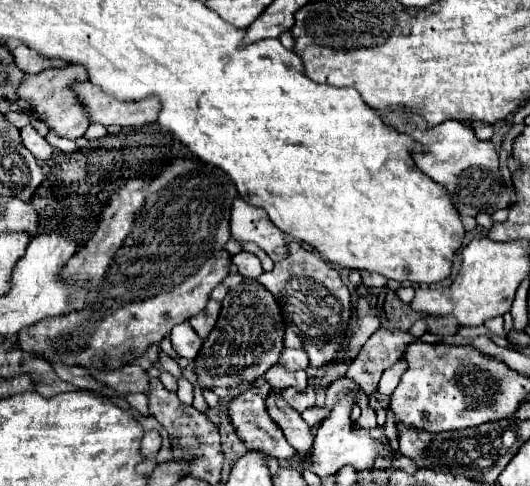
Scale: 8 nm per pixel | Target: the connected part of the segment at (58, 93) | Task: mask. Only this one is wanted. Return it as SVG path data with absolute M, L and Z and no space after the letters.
M68 65L62 69L46 69L36 75L26 75L20 85L16 87L16 99L30 105L30 111L40 117L50 131L54 131L58 137L66 137L70 141L76 141L82 137L88 129L88 117L84 117L84 109L72 101L72 93L68 93L68 81L84 81L86 73L80 69L80 65Z

